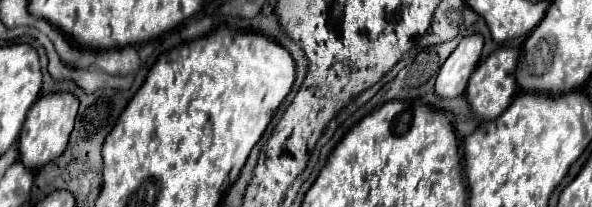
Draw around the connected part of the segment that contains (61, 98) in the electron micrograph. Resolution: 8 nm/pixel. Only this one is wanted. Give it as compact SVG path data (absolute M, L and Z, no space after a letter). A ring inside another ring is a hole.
M50 93L42 95L34 107L30 107L30 115L26 117L26 123L22 127L22 135L18 141L18 151L20 151L20 163L28 169L38 169L62 155L66 149L68 137L74 127L74 119L78 113L78 99L72 93Z

